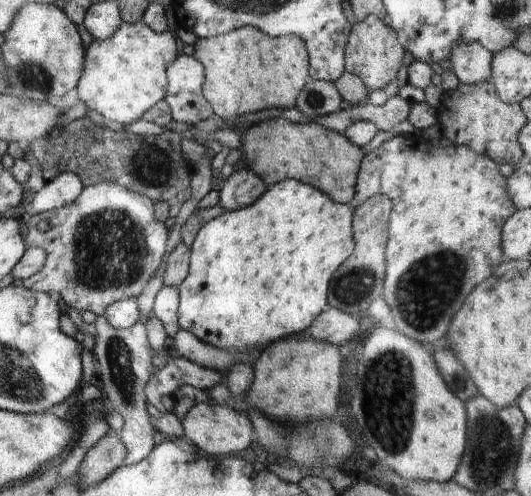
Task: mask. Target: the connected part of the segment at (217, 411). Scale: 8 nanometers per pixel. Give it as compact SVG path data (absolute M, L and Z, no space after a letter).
M194 404L181 424L185 433L184 439L193 441L198 449L202 449L203 452L209 453L212 457L232 456L234 453L240 453L240 451L250 447L258 437L253 422L233 405L226 407L226 404Z

